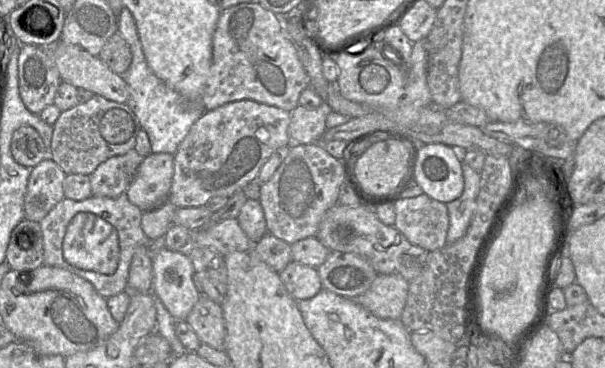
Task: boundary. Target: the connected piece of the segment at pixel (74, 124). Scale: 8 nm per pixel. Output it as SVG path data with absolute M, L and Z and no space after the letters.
M95 94L89 101L61 112L53 125L51 158L66 175L90 176L108 158L135 149L136 137L141 129L137 116L127 103L118 103Z

